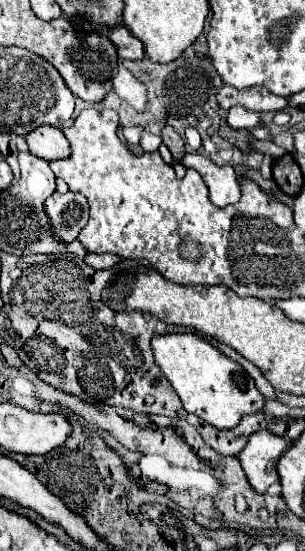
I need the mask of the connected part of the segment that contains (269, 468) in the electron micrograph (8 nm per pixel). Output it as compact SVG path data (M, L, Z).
M264 429L248 437L246 449L240 451L238 459L254 491L264 493L272 483L278 481L276 463L286 449L288 449L288 443L282 437Z

